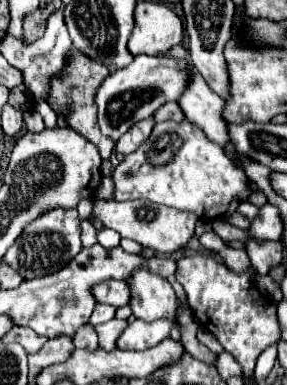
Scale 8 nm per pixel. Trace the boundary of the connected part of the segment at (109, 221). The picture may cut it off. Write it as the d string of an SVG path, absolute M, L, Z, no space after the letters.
M145 199L137 201L95 201L91 221L99 221L109 229L115 229L121 237L129 237L139 241L147 249L155 249L159 253L175 253L183 249L191 237L195 235L197 215L187 211L177 211L165 205L157 205Z

